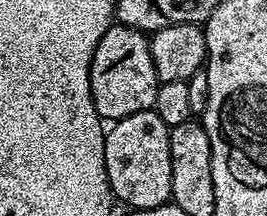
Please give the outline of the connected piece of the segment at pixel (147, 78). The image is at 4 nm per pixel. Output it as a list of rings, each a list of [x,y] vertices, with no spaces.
[[[110,25],[104,32],[90,65],[90,91],[98,115],[103,120],[117,120],[132,116],[132,112],[151,109],[159,85],[149,37],[132,27]]]

